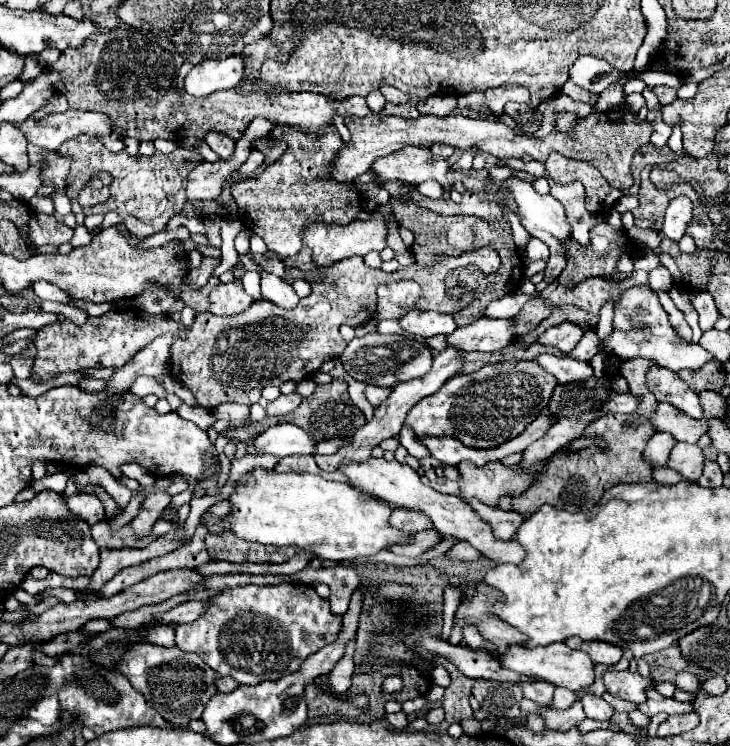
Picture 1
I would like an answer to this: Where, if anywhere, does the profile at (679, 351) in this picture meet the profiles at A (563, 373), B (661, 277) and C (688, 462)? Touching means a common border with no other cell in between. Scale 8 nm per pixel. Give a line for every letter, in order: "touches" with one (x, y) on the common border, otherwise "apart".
A: touches (574, 358)
B: touches (651, 288)
C: apart

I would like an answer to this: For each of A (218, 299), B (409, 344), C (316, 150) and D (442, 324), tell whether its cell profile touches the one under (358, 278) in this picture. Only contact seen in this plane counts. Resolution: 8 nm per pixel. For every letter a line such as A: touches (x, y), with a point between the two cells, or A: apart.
A: touches (231, 315)
B: touches (343, 351)
C: touches (294, 254)
D: touches (432, 310)

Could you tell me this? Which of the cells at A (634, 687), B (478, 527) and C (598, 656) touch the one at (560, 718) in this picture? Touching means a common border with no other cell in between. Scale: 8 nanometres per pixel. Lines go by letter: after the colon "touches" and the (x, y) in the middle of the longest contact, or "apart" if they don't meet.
A: apart
B: apart
C: apart

